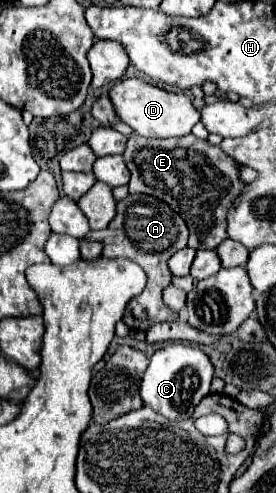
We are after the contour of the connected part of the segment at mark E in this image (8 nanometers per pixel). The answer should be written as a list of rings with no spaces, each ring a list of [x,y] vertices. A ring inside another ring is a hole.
[[[133,133],[127,141],[123,159],[131,171],[129,191],[153,195],[153,197],[169,203],[169,207],[173,207],[173,211],[177,211],[189,227],[189,247],[215,249],[227,237],[225,235],[225,223],[227,223],[225,215],[227,215],[229,207],[233,205],[233,197],[239,195],[239,191],[245,183],[239,177],[237,163],[233,159],[229,159],[229,155],[225,155],[221,151],[221,147],[213,147],[207,141],[197,139],[195,135],[185,135],[185,137],[177,137],[177,139],[145,139],[145,137],[139,137],[137,133]]]

